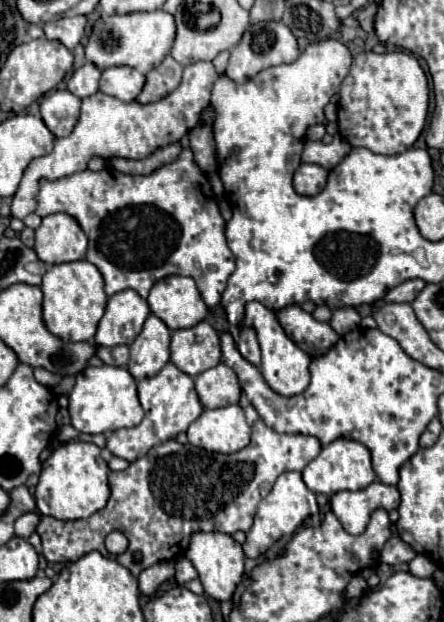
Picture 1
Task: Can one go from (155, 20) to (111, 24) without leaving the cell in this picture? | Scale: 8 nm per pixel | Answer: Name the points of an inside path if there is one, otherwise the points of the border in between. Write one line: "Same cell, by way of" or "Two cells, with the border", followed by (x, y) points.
Same cell, by way of (133, 35)

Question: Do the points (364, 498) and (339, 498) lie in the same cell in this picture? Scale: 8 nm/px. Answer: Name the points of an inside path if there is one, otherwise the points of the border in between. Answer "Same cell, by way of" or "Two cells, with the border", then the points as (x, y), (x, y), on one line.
Same cell, by way of (355, 504), (346, 512)

